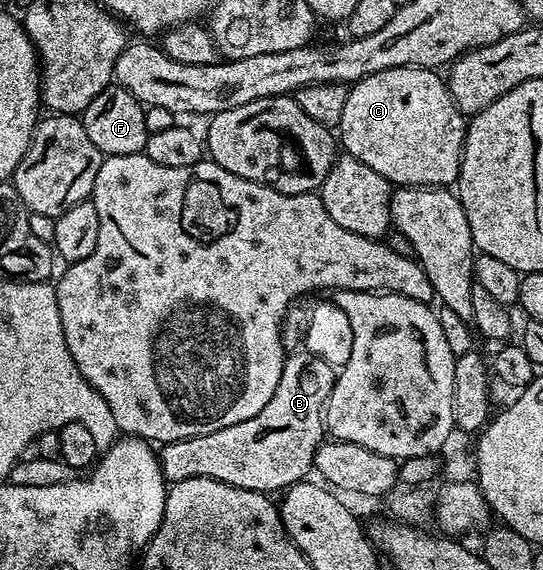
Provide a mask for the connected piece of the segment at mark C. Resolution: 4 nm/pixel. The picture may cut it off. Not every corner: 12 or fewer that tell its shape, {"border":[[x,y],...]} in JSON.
{"border":[[427,66],[351,83],[338,142],[393,187],[448,188],[465,115]]}

